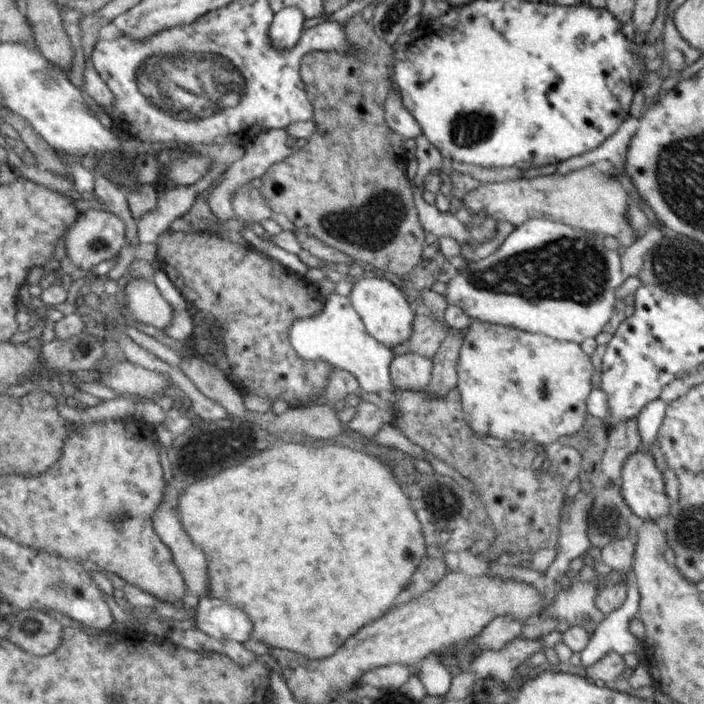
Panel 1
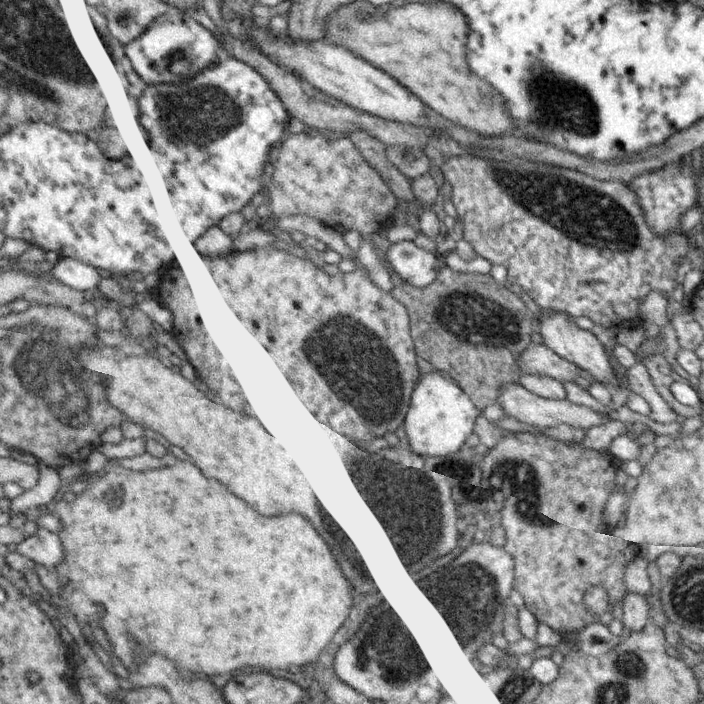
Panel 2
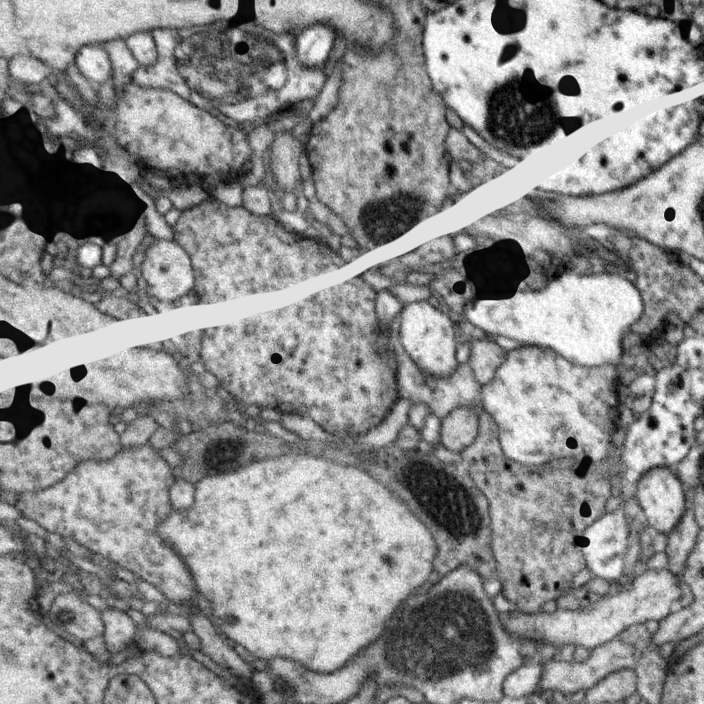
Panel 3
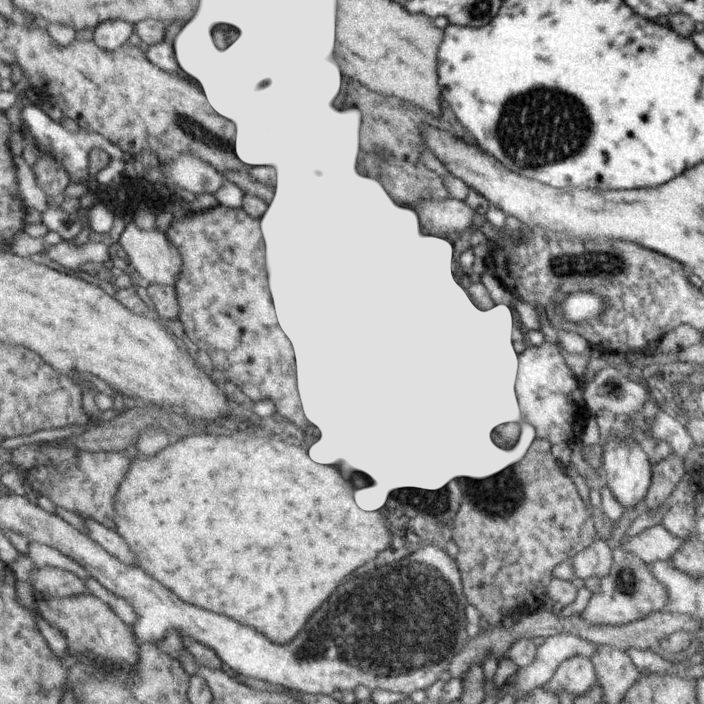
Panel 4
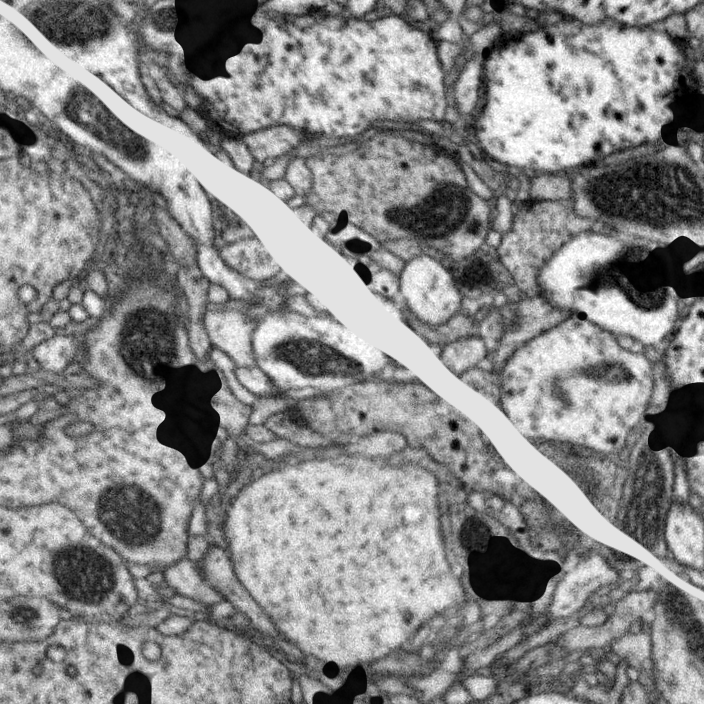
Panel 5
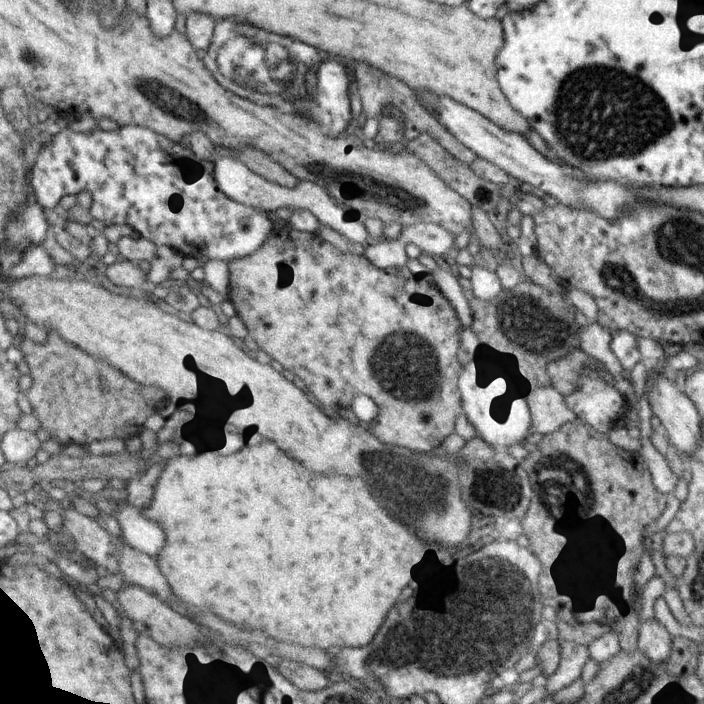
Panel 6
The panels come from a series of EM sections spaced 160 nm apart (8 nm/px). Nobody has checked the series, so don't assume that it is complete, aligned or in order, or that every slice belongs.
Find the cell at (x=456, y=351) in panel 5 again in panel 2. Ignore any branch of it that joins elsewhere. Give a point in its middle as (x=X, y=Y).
(x=522, y=405)

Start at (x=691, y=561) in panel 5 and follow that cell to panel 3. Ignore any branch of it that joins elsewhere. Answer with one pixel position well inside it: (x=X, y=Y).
(x=661, y=496)

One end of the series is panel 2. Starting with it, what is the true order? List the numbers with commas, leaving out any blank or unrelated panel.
2, 6, 4, 3, 1, 5

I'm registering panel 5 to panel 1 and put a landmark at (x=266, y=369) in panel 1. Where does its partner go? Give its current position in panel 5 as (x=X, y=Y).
(x=289, y=379)

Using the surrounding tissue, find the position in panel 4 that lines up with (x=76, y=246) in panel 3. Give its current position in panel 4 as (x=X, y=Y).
(x=79, y=233)

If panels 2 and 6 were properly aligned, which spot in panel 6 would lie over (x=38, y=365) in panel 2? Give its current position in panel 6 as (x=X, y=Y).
(x=91, y=343)

